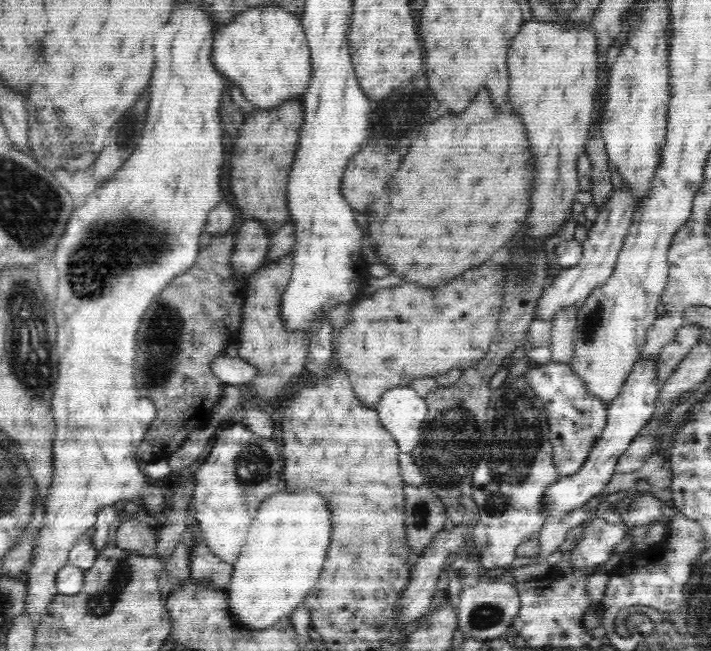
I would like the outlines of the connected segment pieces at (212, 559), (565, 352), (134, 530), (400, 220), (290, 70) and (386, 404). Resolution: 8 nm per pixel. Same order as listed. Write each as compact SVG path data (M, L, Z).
M194 544L190 549L190 581L200 586L226 589L232 576L233 565L223 562L206 546Z
M562 308L554 316L551 341L548 346L552 351L551 360L570 364L574 358L574 340L576 340L576 314L578 309Z
M122 521L116 530L116 547L138 556L152 556L157 552L158 536L144 522Z
M484 88L484 92L478 92L476 100L472 100L472 104L462 114L456 114L456 116L450 114L450 116L438 118L432 126L428 124L428 128L424 128L422 134L412 142L408 154L402 160L400 170L394 174L394 178L390 182L388 214L382 212L382 208L374 208L374 212L370 214L372 242L376 242L376 246L378 246L380 260L384 264L388 264L396 274L406 276L408 282L414 282L416 286L426 286L426 288L438 286L442 280L452 280L458 274L462 274L464 270L486 262L494 252L498 252L502 246L506 246L506 242L520 230L520 224L524 224L524 216L528 216L528 184L532 184L532 164L528 164L528 142L524 140L524 128L520 128L520 116L512 116L512 112L508 112L508 110L496 112L492 98L488 96L488 90Z
M254 7L236 15L230 22L216 25L211 62L216 71L238 86L244 97L259 111L271 111L288 99L302 98L311 83L311 53L302 19L282 7Z
M410 385L394 386L376 404L382 426L396 438L402 452L412 452L426 427L428 405Z

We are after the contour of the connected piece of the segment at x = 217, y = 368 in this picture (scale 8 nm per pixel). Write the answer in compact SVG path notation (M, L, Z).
M218 354L212 358L212 371L214 375L226 384L246 384L256 376L256 367L248 364L238 357L230 357L226 354Z

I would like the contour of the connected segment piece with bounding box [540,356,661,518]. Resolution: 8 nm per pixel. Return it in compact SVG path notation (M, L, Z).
M657 356L640 357L635 362L619 395L606 406L607 422L604 432L594 444L582 468L572 476L558 478L554 484L548 486L548 490L541 497L540 508L544 511L546 518L560 518L571 514L606 488L606 484L614 476L620 456L624 454L624 450L630 446L632 440L640 434L640 430L648 424L656 409L656 400L661 388L656 371L658 371Z

